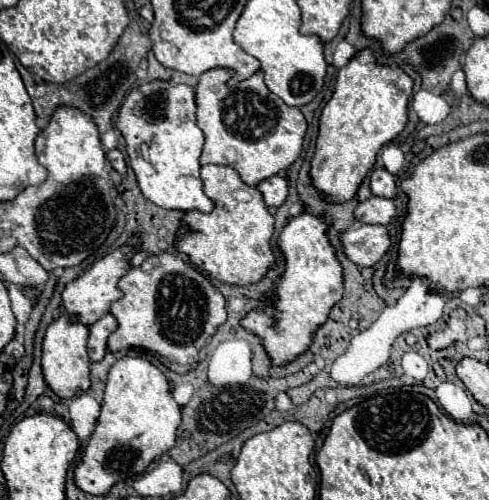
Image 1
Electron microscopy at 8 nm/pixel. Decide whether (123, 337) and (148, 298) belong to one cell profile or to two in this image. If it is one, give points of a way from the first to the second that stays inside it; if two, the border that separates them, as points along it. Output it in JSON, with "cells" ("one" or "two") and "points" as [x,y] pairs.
{"cells":"one","points":[[125,327],[137,318]]}

